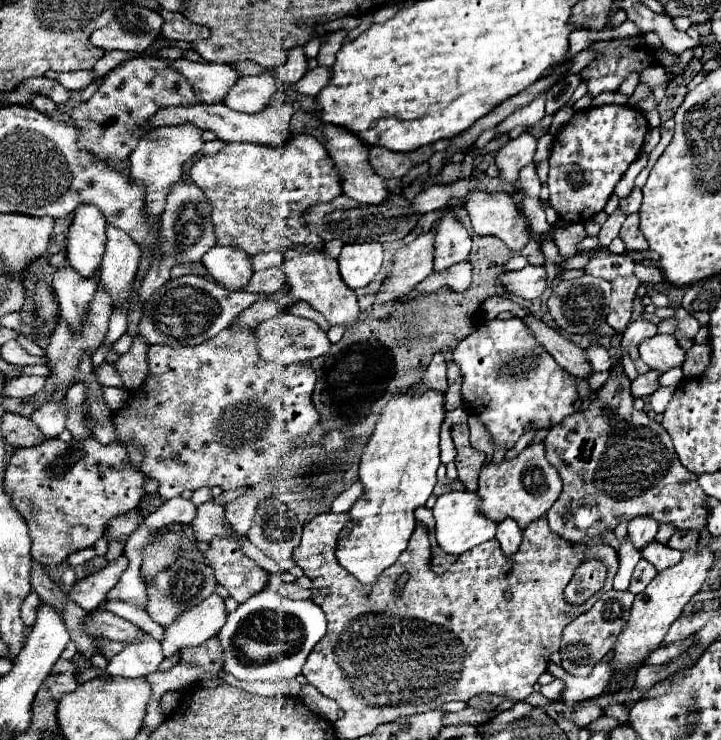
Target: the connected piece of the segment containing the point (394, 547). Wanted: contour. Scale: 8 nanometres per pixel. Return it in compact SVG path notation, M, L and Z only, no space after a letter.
M415 386L409 388L407 392L401 392L381 412L369 442L363 446L361 464L359 464L359 482L363 486L363 494L349 510L349 522L339 534L339 544L335 552L339 564L363 584L375 584L379 574L385 568L389 568L399 558L399 554L407 548L409 538L417 526L413 512L415 508L425 506L427 498L433 492L433 486L437 482L435 474L441 464L439 462L439 430L445 418L443 398L445 394L435 390L419 394Z

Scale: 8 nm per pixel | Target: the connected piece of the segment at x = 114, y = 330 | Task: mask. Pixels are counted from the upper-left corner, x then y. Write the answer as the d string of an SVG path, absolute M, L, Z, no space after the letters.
M113 312L111 322L109 322L109 330L107 330L101 346L111 346L113 342L117 342L125 334L125 330L127 330L127 312Z

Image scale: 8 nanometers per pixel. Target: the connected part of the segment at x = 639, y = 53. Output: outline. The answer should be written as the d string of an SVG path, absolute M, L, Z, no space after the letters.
M593 42L591 48L595 58L579 74L587 82L587 94L591 98L601 92L617 92L627 72L641 76L645 68L655 64L655 58L647 50L629 42Z

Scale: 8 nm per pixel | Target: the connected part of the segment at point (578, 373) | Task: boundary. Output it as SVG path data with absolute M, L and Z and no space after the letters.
M527 316L523 318L525 324L529 324L529 328L533 330L535 338L551 352L551 356L575 378L583 378L589 380L589 376L593 374L591 364L585 356L585 350L575 346L573 342L569 342L567 338L563 338L561 334L557 334L555 330L551 330L543 320L535 318L535 316Z

